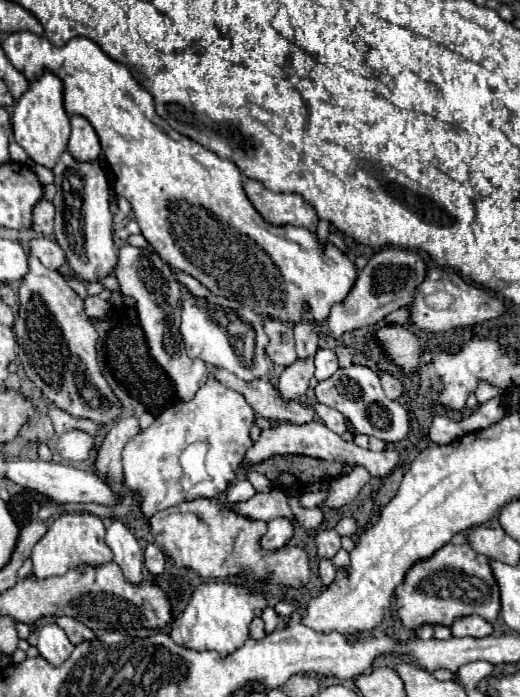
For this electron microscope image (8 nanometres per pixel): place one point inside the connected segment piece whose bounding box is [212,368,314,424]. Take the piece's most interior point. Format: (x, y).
(260, 394)

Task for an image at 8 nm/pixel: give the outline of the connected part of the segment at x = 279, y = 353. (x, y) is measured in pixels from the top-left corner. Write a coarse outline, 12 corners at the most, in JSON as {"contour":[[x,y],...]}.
{"contour":[[266,318],[266,356],[276,366],[298,360],[286,322]]}

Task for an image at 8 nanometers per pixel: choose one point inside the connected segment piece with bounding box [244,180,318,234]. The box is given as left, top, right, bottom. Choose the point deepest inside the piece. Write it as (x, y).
(278, 209)

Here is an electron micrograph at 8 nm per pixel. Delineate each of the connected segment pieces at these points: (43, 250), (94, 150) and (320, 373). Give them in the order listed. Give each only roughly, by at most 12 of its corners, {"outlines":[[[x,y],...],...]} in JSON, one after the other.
{"outlines":[[[32,238],[28,250],[40,258],[46,268],[60,270],[64,250],[58,242]],[[72,116],[68,150],[76,160],[98,160],[102,148],[92,124]],[[330,348],[316,352],[316,380],[328,380],[338,370]]]}

